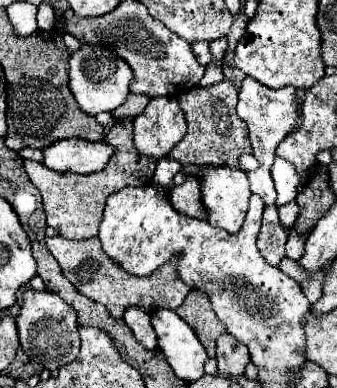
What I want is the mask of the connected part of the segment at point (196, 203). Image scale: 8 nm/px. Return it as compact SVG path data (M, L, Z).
M186 176L186 182L182 186L172 188L170 202L182 214L188 214L194 218L206 218L206 206L202 204L198 176Z

